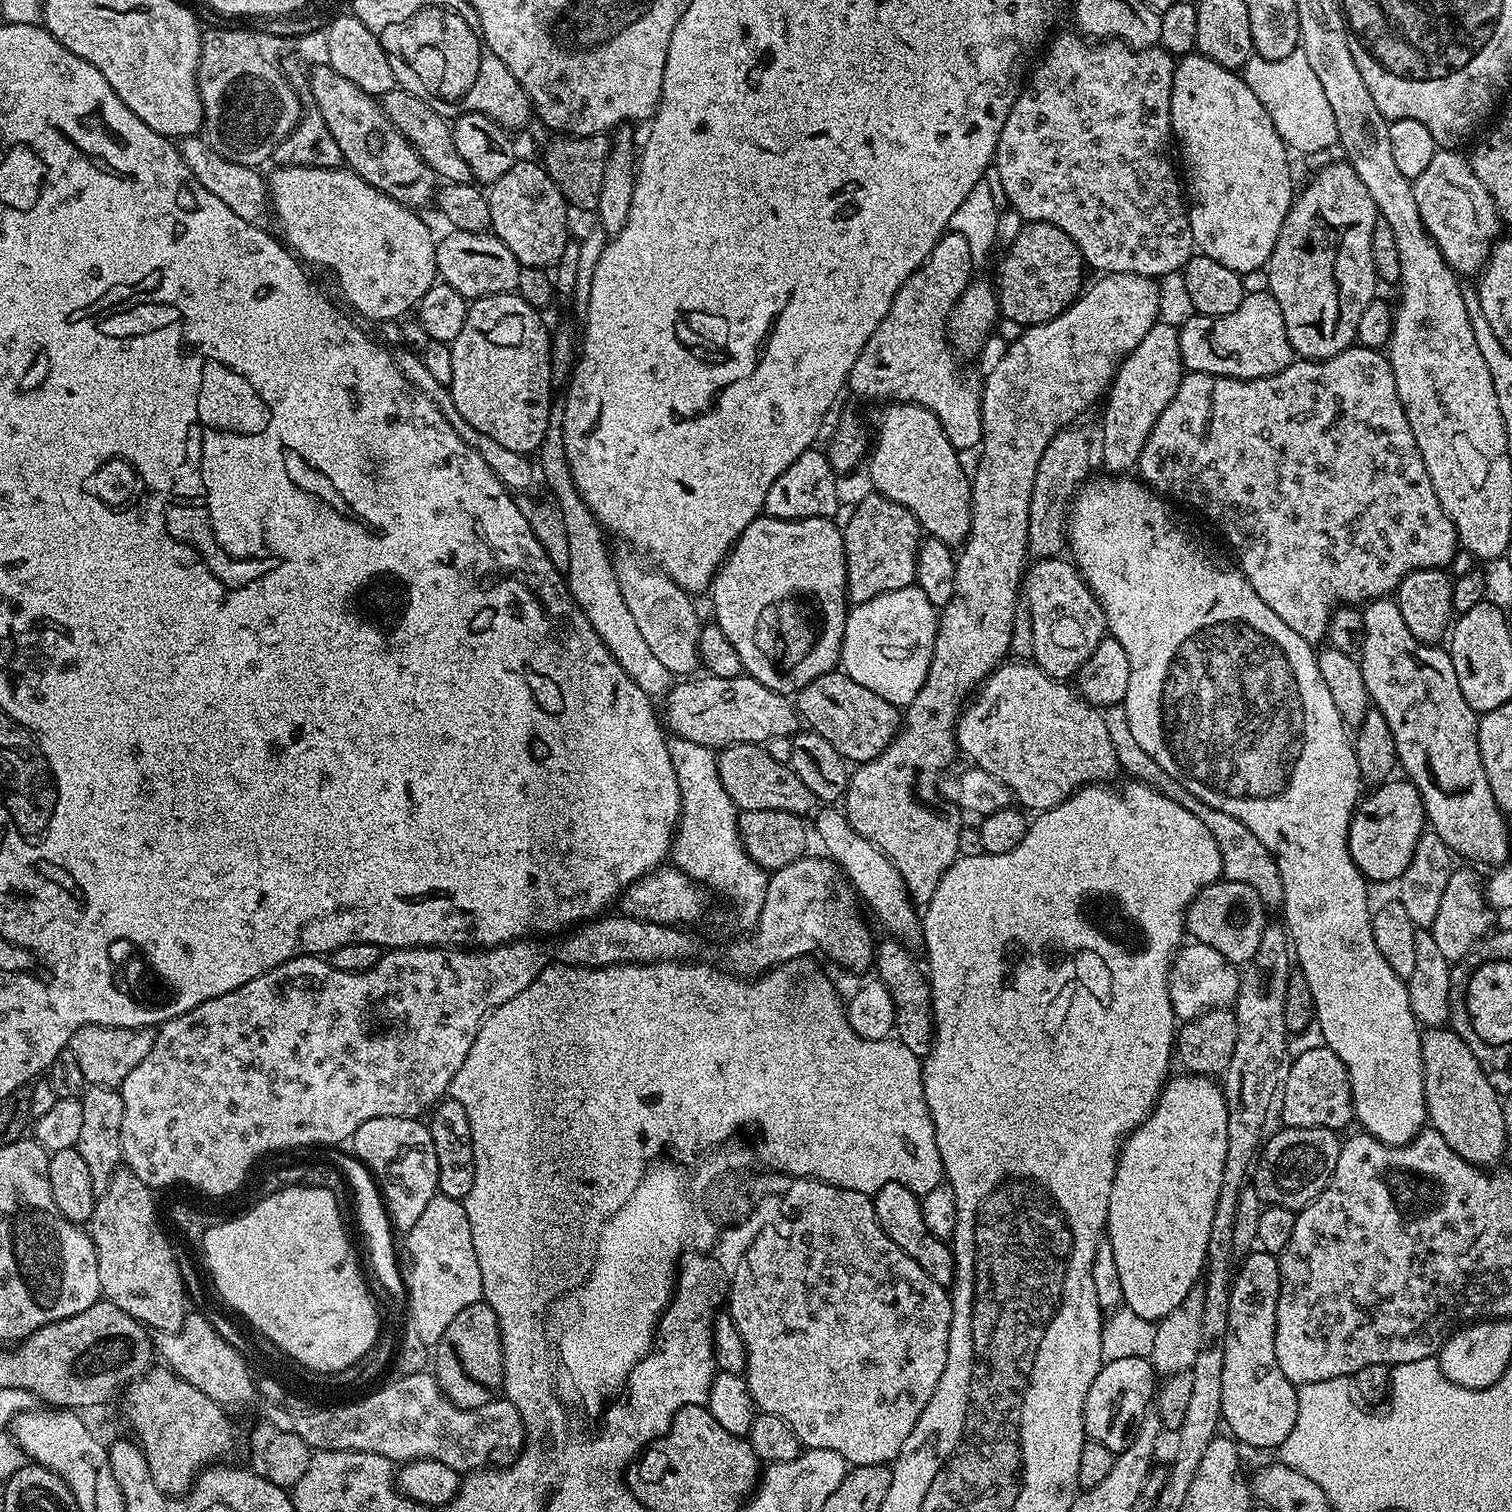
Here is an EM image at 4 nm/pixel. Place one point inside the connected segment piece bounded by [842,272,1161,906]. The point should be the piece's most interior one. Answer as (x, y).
(1053, 372)

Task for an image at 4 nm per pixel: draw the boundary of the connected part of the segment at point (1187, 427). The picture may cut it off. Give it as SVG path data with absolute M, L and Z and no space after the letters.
M1353 346L1329 360L1296 358L1286 370L1278 370L1278 374L1257 380L1188 372L1178 386L1178 394L1170 398L1170 406L1162 410L1158 422L1154 422L1154 430L1150 430L1150 438L1146 438L1146 446L1138 461L1138 476L1153 492L1201 508L1208 515L1209 522L1217 524L1221 534L1232 543L1238 567L1250 586L1254 586L1254 594L1258 594L1258 598L1262 598L1262 602L1266 602L1266 606L1270 606L1270 610L1274 610L1274 614L1278 614L1298 638L1309 642L1323 641L1327 637L1328 617L1334 606L1360 606L1370 600L1391 597L1406 574L1419 568L1443 569L1451 565L1458 551L1456 527L1442 510L1438 494L1434 494L1418 442L1414 442L1414 430L1410 430L1406 410L1398 398L1398 386L1394 386L1388 357L1375 348Z

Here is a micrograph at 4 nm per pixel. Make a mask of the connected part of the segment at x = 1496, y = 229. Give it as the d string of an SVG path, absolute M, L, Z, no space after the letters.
M1438 150L1430 166L1426 166L1426 170L1412 181L1412 189L1424 229L1434 238L1444 260L1453 272L1472 278L1488 263L1492 245L1501 235L1502 219L1492 195L1482 182L1478 182L1471 163L1465 157L1463 160L1460 154L1456 150Z

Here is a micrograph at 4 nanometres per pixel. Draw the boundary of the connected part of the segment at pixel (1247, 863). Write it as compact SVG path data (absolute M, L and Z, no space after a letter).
M1112 705L1112 707L1105 709L1104 721L1106 722L1106 730L1109 731L1110 740L1114 744L1117 765L1123 771L1125 769L1131 779L1149 785L1152 789L1158 790L1160 794L1164 794L1166 798L1171 798L1180 806L1185 807L1186 810L1190 810L1210 830L1211 836L1219 846L1223 879L1246 882L1247 885L1254 886L1255 889L1259 890L1259 898L1265 907L1283 907L1284 891L1282 890L1281 876L1277 874L1276 859L1266 850L1266 846L1246 826L1243 826L1241 820L1220 810L1215 810L1214 807L1206 806L1200 799L1190 794L1180 782L1175 781L1170 774L1166 773L1166 770L1163 770L1162 766L1150 757L1150 754L1142 750L1142 746L1138 745L1134 739L1134 734L1131 733L1123 705Z

